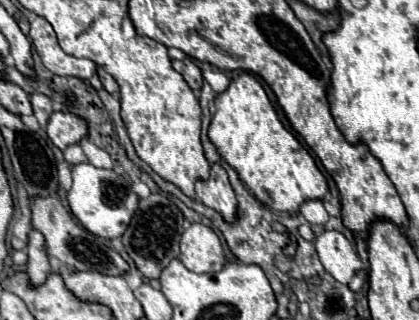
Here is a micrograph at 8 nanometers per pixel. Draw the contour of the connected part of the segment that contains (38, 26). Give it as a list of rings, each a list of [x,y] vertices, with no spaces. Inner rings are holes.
[[[40,16],[34,18],[30,22],[30,38],[32,38],[32,44],[34,44],[42,64],[50,72],[54,72],[58,76],[74,76],[80,80],[88,80],[96,72],[96,64],[92,60],[68,56],[58,46],[54,28],[50,26],[48,20],[44,20]]]

